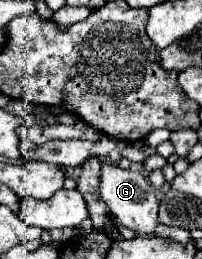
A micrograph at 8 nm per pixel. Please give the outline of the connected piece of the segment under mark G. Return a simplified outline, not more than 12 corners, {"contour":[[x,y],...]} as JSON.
{"contour":[[101,163],[99,193],[119,223],[155,235],[155,189],[137,171]]}

